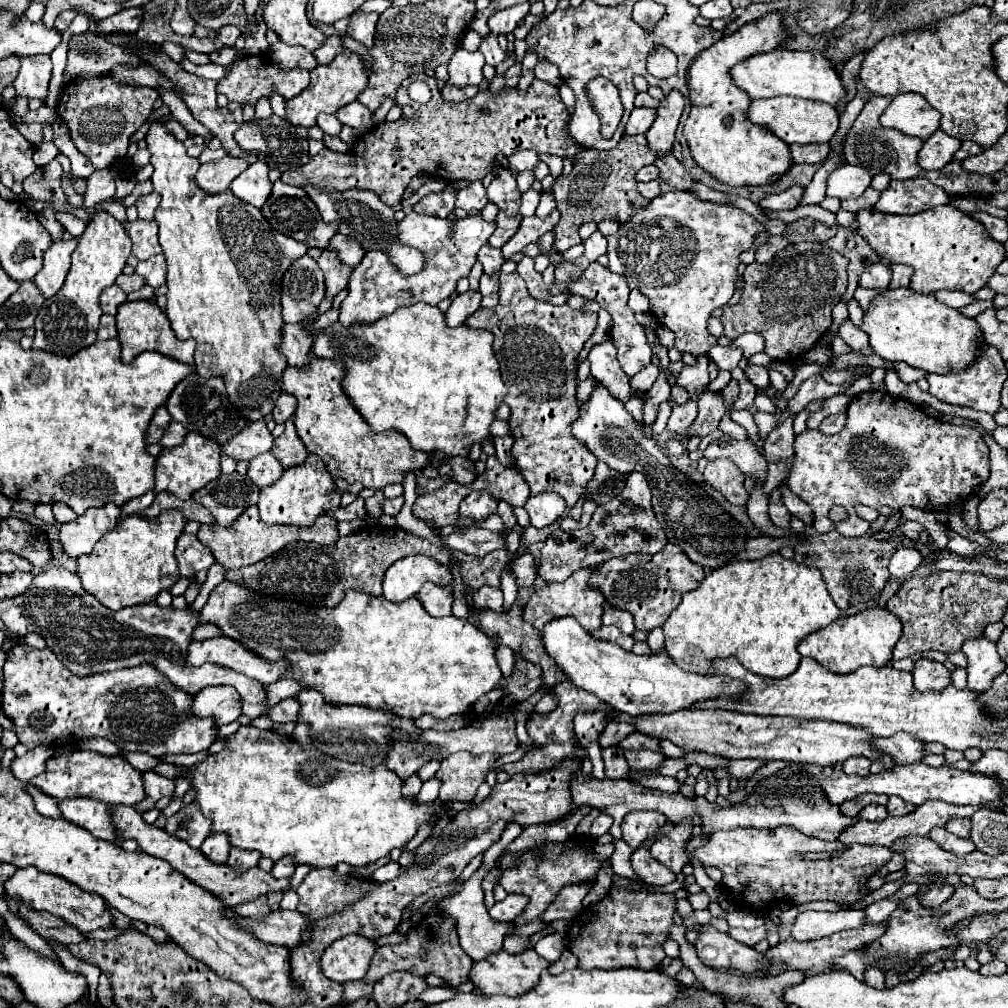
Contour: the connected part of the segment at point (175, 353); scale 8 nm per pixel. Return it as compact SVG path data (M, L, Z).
M125 301L117 315L117 339L121 343L121 361L129 363L143 351L157 351L167 357L173 357L177 361L193 363L193 351L195 351L195 339L177 339L167 315L153 303L153 301Z

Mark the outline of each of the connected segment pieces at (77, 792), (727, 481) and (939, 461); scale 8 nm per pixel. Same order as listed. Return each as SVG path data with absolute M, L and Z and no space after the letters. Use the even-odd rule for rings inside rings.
M73 751L51 757L47 761L47 769L31 783L59 801L65 797L93 797L105 803L135 805L147 797L143 789L143 773L137 771L125 757L107 757L93 751Z
M731 459L709 461L709 465L703 471L703 477L707 485L721 491L723 497L733 505L745 505L745 501L749 499L743 487L745 475L739 471L739 467Z
M867 391L867 393L857 395L849 403L849 407L847 407L847 423L845 423L845 427L839 433L825 435L819 429L805 429L803 433L799 433L795 437L795 461L793 461L793 469L789 471L787 485L797 497L801 497L813 509L813 527L817 529L817 533L827 533L827 531L837 529L843 537L855 537L855 535L865 535L865 521L857 515L857 511L855 511L857 505L867 505L871 509L879 509L883 505L895 507L895 509L903 509L907 505L913 505L913 507L921 507L921 509L927 509L927 511L935 511L935 509L951 505L953 501L963 501L965 497L969 497L973 493L973 489L977 485L981 485L987 479L989 479L989 449L987 449L987 445L985 445L985 441L983 441L983 437L981 437L981 433L977 429L939 421L939 419L927 415L919 405L915 405L915 403L911 403L911 401L903 399L903 397L893 397L893 395L883 393L883 391ZM831 505L843 505L847 509L849 517L843 523L837 523L837 525L831 523L831 519L829 519L829 507Z

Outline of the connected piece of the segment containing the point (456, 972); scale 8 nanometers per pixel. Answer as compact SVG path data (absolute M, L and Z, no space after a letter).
M431 911L429 915L423 917L419 927L407 933L407 943L377 947L377 953L371 961L371 969L367 971L367 977L357 983L349 983L349 985L343 983L343 999L351 1003L361 997L369 997L379 977L393 973L393 971L411 971L411 973L425 973L425 975L433 973L433 975L443 977L451 987L457 987L467 981L471 967L473 967L473 959L459 945L459 939L455 933L455 921L451 921L451 917L443 917L443 913L439 911Z

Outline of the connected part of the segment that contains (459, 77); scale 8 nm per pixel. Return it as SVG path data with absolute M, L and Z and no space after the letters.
M457 49L455 55L449 61L449 85L455 85L459 89L467 87L467 85L479 85L483 81L483 53L481 51L465 51L465 49Z

